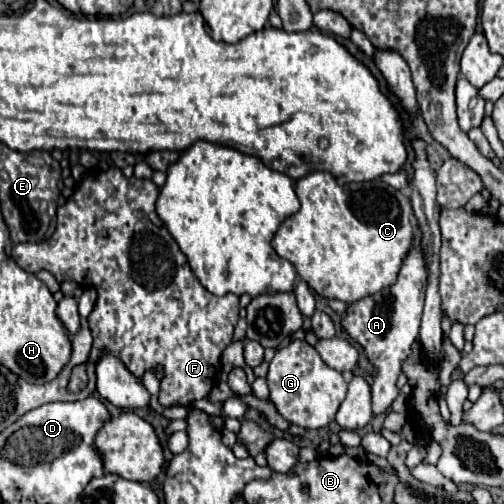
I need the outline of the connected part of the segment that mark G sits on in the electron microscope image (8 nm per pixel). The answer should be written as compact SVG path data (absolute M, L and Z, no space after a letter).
M292 341L290 345L276 351L274 359L270 361L266 379L270 385L272 403L276 405L280 415L288 423L300 425L306 429L326 427L334 419L340 403L344 401L346 387L348 387L342 373L336 369L330 369L320 359L316 349L306 341Z

